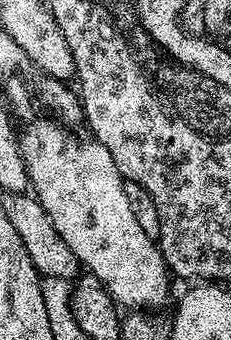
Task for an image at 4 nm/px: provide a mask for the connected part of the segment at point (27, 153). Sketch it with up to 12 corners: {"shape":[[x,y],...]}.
{"shape":[[66,125],[18,135],[34,197],[116,307],[167,298],[109,148]]}

